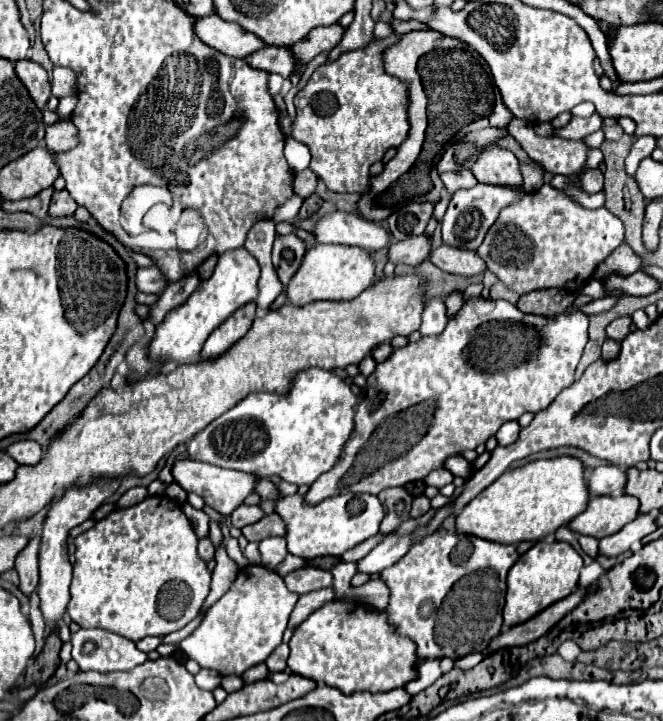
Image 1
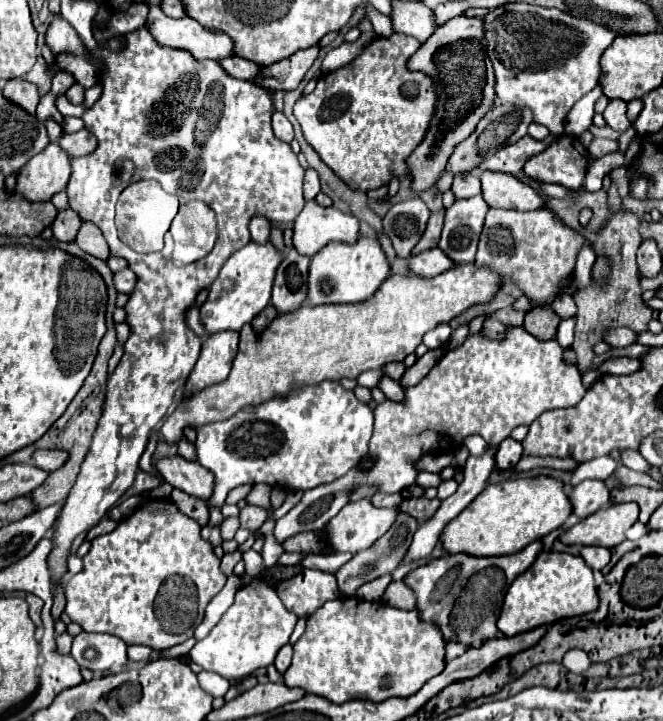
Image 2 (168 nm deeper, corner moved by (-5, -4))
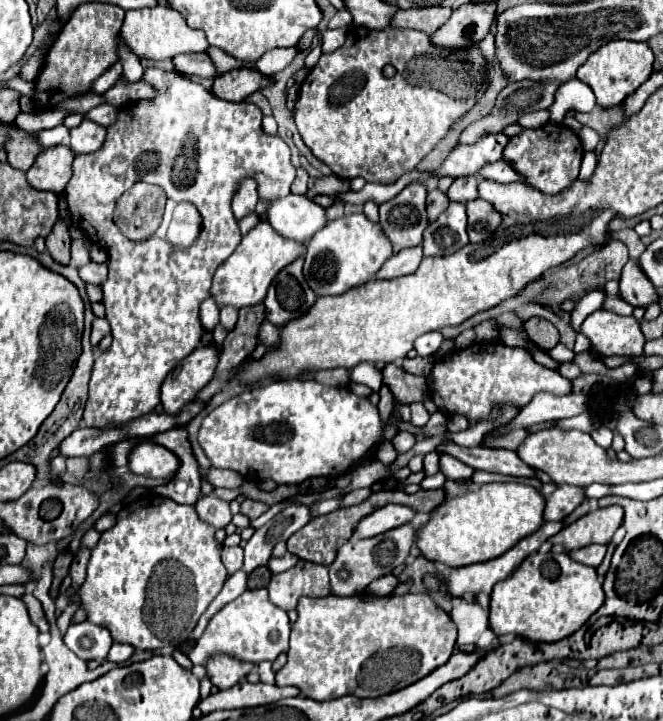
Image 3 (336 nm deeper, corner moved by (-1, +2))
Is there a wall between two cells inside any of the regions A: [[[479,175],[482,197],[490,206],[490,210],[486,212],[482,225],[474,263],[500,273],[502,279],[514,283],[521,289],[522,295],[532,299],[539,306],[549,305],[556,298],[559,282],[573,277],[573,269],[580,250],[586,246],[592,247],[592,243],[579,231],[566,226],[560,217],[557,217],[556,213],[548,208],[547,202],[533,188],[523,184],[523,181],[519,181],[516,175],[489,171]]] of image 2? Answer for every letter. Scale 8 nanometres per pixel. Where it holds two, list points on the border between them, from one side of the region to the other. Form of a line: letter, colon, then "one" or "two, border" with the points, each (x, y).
A: two, border (547, 207), (531, 210), (505, 207), (490, 208)

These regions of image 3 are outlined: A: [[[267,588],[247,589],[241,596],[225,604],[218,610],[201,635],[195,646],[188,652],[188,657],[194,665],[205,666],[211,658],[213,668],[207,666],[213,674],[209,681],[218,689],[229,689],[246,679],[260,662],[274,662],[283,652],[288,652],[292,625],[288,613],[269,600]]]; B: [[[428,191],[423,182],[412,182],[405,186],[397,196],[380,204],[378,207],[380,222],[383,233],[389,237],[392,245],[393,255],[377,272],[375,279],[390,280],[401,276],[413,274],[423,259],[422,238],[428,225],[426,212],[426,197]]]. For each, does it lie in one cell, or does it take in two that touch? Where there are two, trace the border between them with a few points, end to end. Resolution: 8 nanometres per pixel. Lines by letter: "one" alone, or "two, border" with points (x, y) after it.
A: two, border (211, 658), (216, 653), (223, 653), (242, 661), (251, 662), (254, 666)
B: two, border (421, 245), (404, 247), (394, 253)

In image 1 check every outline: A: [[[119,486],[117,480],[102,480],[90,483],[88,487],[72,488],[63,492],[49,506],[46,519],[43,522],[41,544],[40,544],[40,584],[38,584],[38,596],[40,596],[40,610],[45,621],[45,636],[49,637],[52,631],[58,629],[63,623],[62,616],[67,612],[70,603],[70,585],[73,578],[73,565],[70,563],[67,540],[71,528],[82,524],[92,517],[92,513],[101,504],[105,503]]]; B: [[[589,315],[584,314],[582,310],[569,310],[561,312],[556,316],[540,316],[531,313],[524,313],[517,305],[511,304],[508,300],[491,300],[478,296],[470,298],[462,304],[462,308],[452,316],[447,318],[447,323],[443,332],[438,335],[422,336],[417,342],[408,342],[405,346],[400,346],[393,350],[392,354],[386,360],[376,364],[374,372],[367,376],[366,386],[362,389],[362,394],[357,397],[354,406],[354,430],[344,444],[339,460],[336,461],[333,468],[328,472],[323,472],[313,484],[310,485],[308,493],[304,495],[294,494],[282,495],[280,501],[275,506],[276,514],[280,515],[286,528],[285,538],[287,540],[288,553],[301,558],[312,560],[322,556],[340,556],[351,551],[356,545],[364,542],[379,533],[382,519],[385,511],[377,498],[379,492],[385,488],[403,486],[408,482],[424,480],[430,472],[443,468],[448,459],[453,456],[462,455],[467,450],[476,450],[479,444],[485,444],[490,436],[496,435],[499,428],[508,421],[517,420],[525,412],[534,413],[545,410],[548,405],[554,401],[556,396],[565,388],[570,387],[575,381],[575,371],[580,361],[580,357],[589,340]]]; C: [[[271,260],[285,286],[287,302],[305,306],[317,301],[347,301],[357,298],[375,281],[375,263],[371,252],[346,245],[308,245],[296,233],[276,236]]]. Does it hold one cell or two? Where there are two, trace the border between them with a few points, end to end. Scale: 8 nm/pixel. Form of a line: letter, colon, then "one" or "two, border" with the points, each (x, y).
A: one
B: two, border (376, 495), (366, 492), (346, 491), (329, 495), (316, 503), (312, 503), (305, 496)
C: two, border (308, 245), (297, 269), (285, 287)

